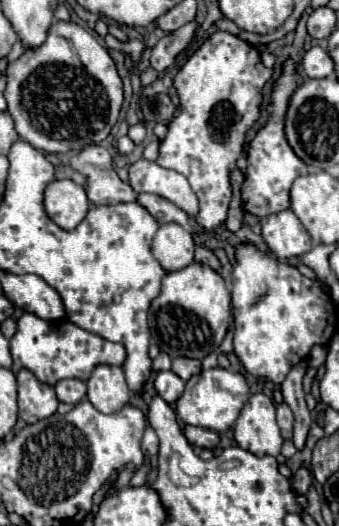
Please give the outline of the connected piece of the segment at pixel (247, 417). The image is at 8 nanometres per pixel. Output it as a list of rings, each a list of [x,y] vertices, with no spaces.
[[[256,393],[248,399],[234,425],[234,439],[238,445],[258,457],[278,455],[284,443],[278,423],[276,407],[270,397]]]

